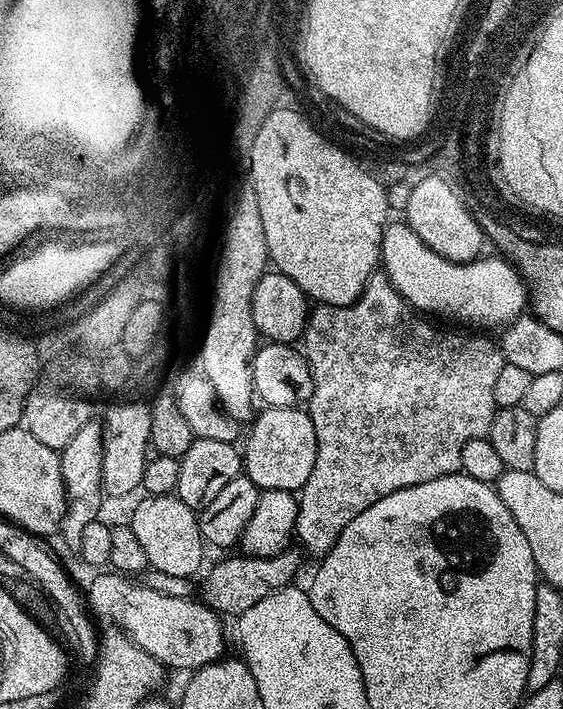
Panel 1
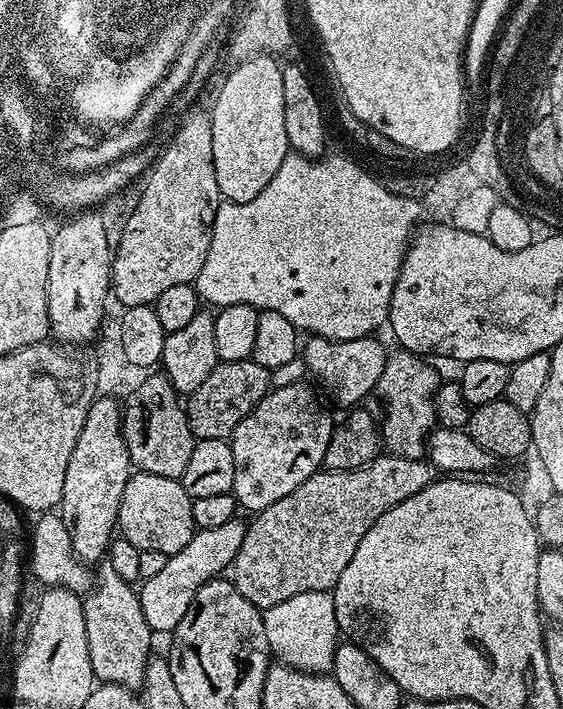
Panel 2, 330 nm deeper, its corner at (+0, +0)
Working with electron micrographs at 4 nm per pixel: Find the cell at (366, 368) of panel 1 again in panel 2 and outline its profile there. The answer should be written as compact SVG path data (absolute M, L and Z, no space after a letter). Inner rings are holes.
M395 349L387 357L382 376L375 386L384 406L384 420L380 422L380 436L393 453L421 459L426 452L427 436L436 424L433 396L442 382L437 370L423 357L404 349Z

